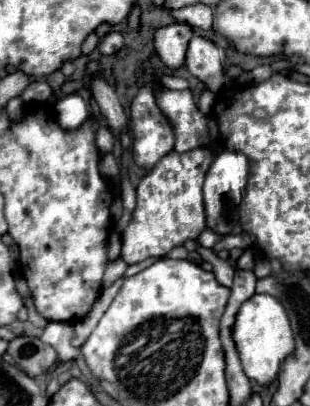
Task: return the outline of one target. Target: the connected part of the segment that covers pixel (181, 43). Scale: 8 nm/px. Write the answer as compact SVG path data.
M173 23L173 25L161 27L155 31L155 37L153 37L155 51L167 67L177 69L185 63L185 51L191 37L193 37L193 29L185 23Z

